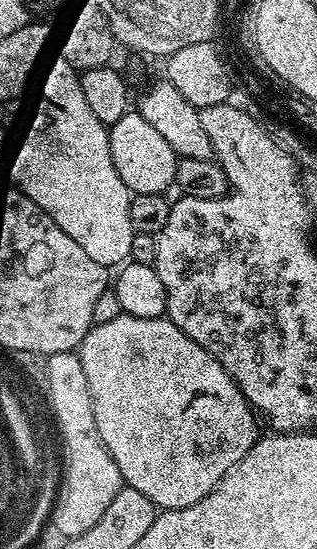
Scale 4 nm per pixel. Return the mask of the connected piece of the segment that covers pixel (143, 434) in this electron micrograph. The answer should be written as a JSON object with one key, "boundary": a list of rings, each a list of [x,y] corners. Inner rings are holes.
{"boundary":[[[125,316],[126,318],[114,318],[111,322],[106,322],[102,326],[102,339],[98,342],[98,374],[96,382],[100,387],[100,398],[106,401],[106,410],[110,413],[109,425],[113,427],[112,438],[116,444],[116,454],[121,465],[130,469],[132,477],[138,481],[137,493],[144,494],[152,499],[166,512],[188,508],[192,504],[200,504],[200,500],[210,497],[227,478],[234,472],[235,466],[239,466],[244,460],[244,456],[254,447],[254,443],[260,438],[258,432],[258,422],[254,419],[255,411],[252,409],[247,395],[240,389],[233,373],[211,351],[206,350],[198,343],[196,338],[190,338],[181,325],[169,322],[169,317],[161,318],[136,318]]]}

